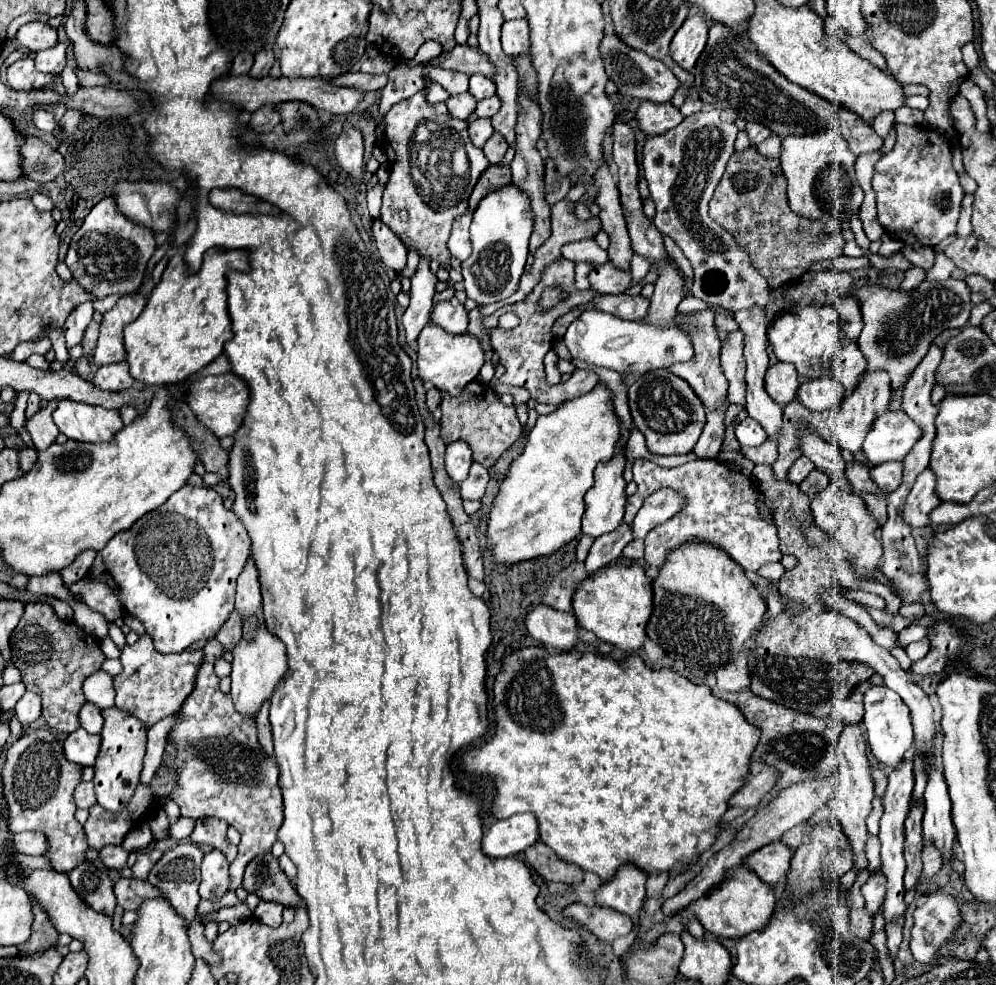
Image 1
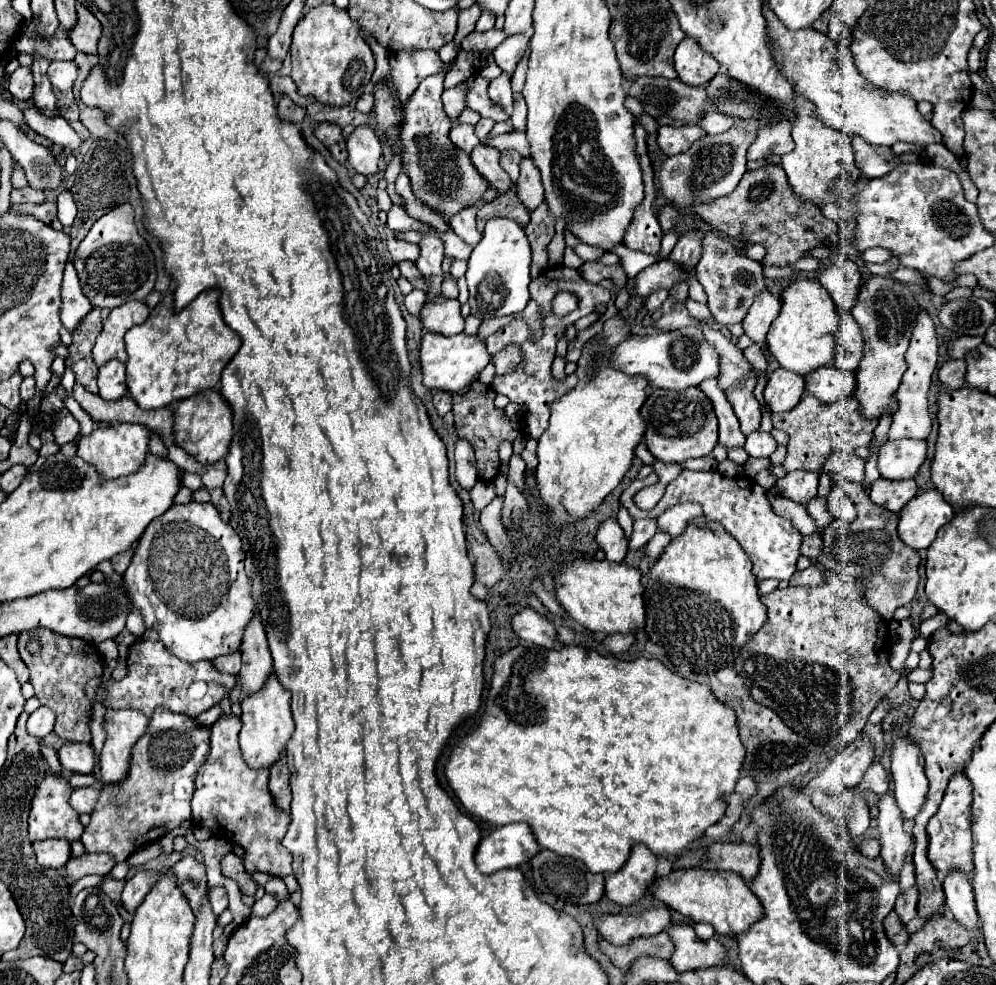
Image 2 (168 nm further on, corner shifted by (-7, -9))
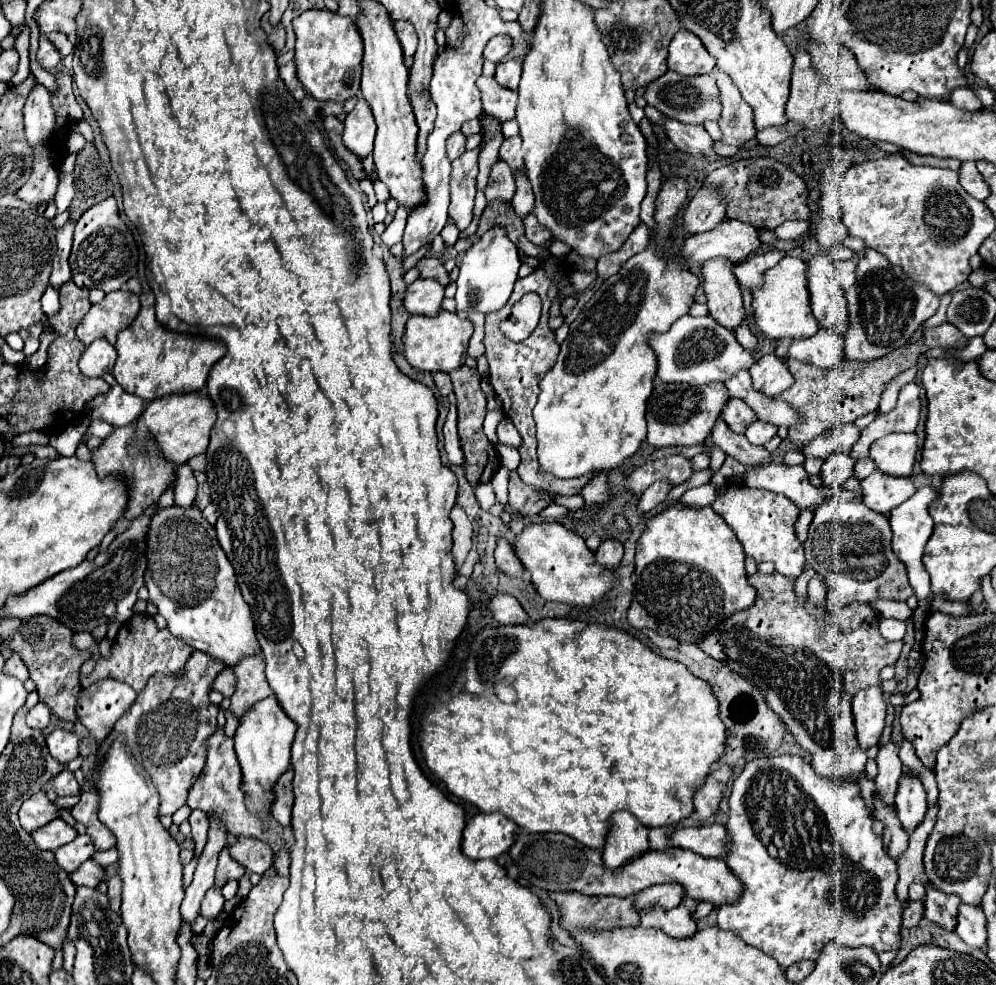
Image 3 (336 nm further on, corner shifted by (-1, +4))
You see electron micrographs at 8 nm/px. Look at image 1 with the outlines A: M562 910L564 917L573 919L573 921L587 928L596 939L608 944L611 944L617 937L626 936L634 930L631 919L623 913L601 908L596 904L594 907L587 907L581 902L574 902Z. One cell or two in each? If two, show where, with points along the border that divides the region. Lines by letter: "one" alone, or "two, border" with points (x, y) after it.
A: one

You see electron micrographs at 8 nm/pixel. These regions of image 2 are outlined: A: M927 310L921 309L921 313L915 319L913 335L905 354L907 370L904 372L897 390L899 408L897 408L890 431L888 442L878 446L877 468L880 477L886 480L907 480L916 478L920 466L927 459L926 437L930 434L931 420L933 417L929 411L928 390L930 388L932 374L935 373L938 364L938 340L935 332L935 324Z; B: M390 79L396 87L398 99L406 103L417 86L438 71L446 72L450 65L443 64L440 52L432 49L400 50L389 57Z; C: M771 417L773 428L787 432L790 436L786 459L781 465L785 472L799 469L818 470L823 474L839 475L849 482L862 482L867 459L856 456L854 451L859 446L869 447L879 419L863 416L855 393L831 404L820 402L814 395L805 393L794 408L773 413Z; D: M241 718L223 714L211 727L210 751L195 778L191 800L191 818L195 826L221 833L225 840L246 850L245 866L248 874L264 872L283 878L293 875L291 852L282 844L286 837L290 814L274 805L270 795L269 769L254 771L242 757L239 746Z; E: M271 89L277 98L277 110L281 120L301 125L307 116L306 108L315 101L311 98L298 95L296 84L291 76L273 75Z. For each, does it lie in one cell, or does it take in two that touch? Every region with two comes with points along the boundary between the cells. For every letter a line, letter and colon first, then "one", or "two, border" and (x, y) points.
A: two, border (924, 440), (905, 437), (888, 441)
B: one
C: two, border (853, 453), (843, 450), (832, 451), (822, 462), (818, 470)
D: one
E: two, border (277, 98), (281, 94), (287, 94), (304, 109)

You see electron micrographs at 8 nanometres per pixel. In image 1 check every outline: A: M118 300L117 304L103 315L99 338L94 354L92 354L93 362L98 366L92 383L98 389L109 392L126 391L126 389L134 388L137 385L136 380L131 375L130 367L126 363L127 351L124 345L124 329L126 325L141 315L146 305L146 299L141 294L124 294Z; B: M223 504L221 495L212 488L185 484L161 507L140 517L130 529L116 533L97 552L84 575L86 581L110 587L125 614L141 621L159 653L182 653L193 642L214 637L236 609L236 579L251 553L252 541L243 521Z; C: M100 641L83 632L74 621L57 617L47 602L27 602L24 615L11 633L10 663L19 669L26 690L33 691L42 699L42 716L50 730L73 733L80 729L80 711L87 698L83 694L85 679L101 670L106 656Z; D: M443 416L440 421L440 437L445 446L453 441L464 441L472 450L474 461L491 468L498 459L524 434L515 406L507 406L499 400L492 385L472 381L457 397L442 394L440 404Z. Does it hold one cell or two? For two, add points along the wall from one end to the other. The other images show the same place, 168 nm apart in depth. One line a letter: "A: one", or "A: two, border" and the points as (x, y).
A: two, border (125, 361), (103, 364), (98, 367)
B: one
C: one
D: one

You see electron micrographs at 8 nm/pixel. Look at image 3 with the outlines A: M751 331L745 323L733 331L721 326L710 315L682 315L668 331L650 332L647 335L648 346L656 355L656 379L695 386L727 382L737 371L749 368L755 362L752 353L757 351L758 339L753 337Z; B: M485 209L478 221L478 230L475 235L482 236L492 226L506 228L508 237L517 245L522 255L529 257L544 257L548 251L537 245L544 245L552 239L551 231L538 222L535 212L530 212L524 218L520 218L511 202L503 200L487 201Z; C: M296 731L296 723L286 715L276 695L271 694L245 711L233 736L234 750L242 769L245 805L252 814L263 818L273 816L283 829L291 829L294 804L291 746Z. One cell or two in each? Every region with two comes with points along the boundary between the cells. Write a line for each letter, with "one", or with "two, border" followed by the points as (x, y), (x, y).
A: two, border (733, 331), (735, 340), (751, 354)
B: two, border (523, 218), (522, 223), (525, 236), (536, 245)
C: two, border (290, 765), (271, 786), (271, 815)

